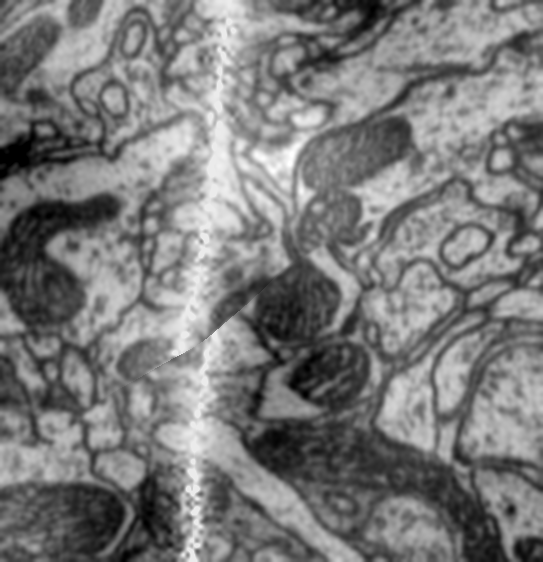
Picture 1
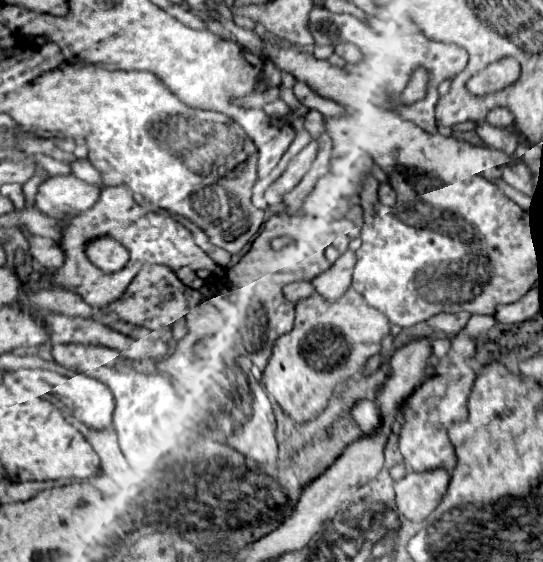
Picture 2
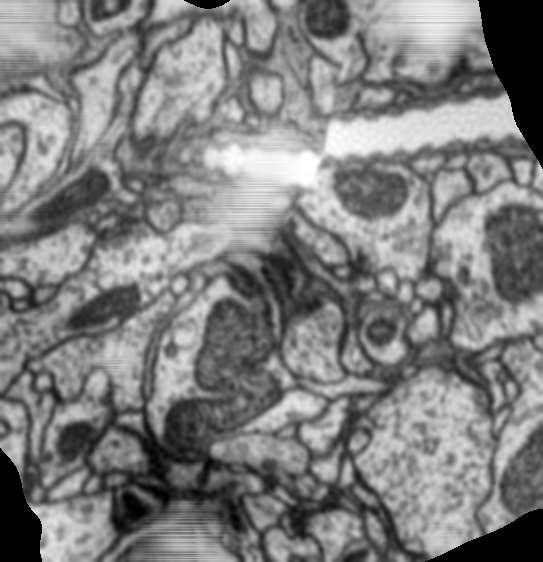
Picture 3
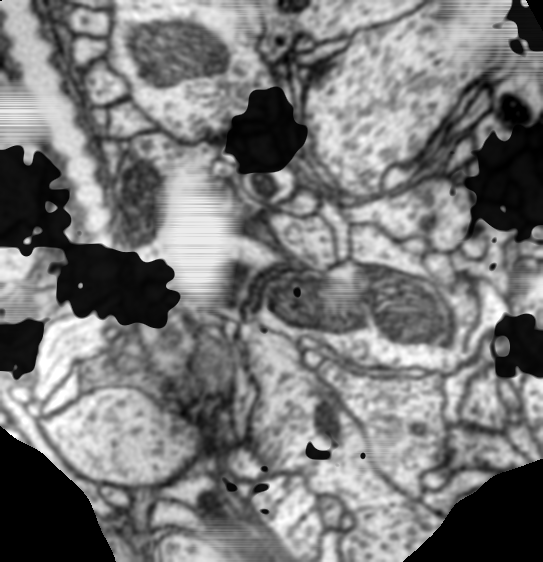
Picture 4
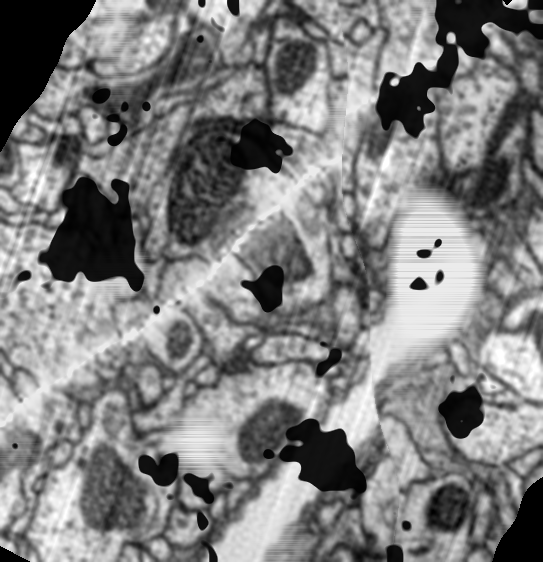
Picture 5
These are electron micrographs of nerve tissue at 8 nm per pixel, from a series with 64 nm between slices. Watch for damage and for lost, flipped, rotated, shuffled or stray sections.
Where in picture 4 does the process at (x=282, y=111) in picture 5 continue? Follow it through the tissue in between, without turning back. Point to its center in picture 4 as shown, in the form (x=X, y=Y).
(x=473, y=448)

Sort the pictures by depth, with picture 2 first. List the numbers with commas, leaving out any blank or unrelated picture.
2, 1, 4, 3, 5

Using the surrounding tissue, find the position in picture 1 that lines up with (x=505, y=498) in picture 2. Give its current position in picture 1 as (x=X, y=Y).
(x=38, y=478)

